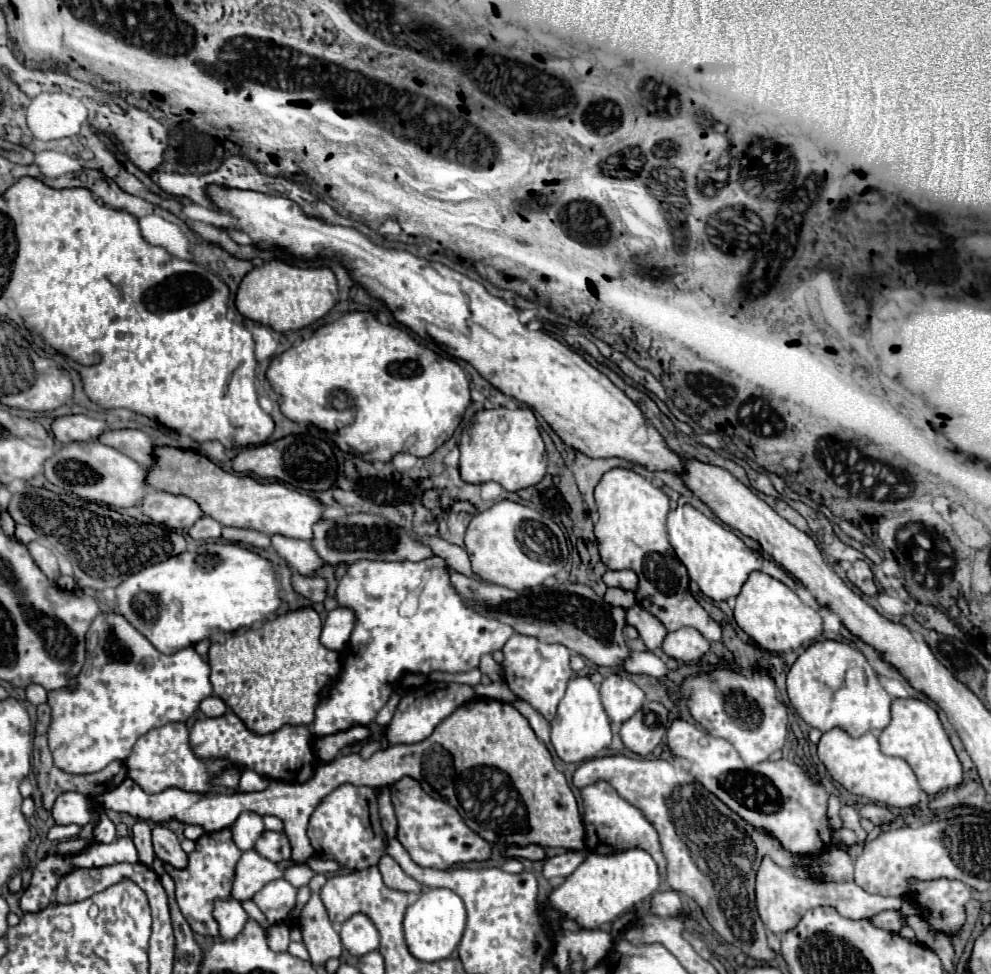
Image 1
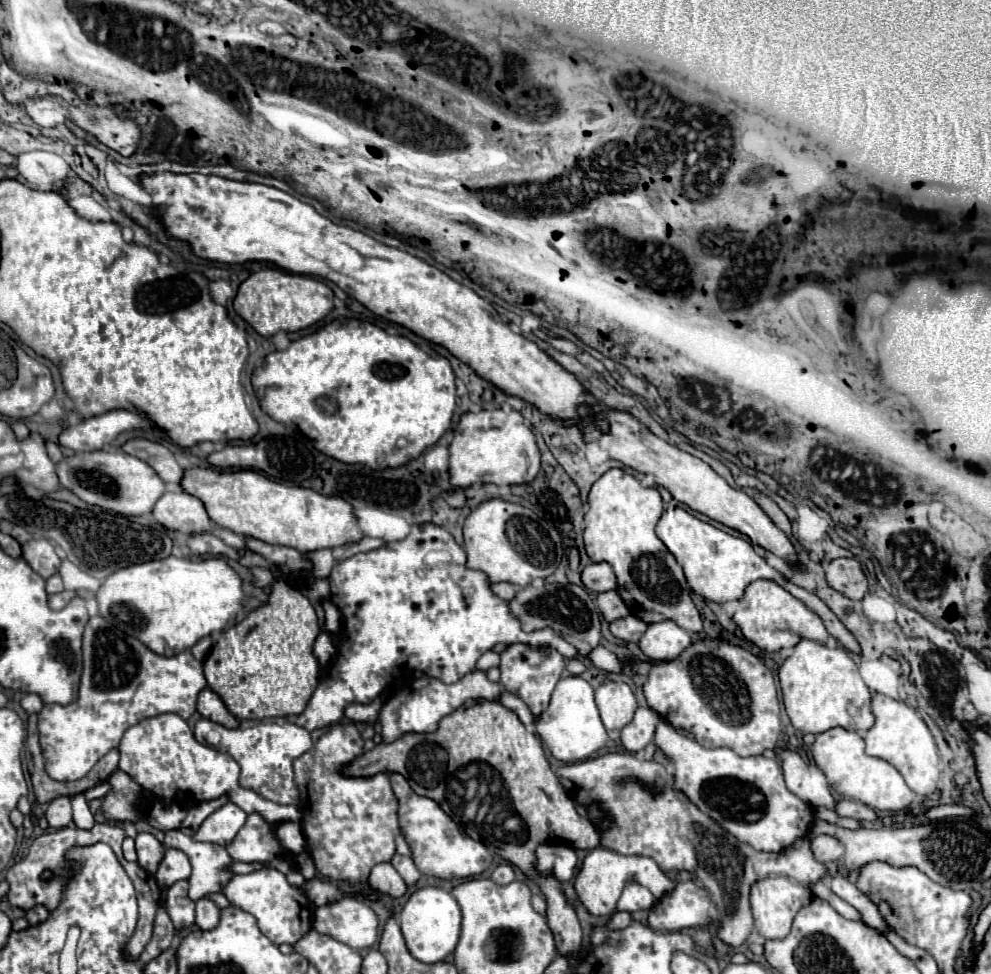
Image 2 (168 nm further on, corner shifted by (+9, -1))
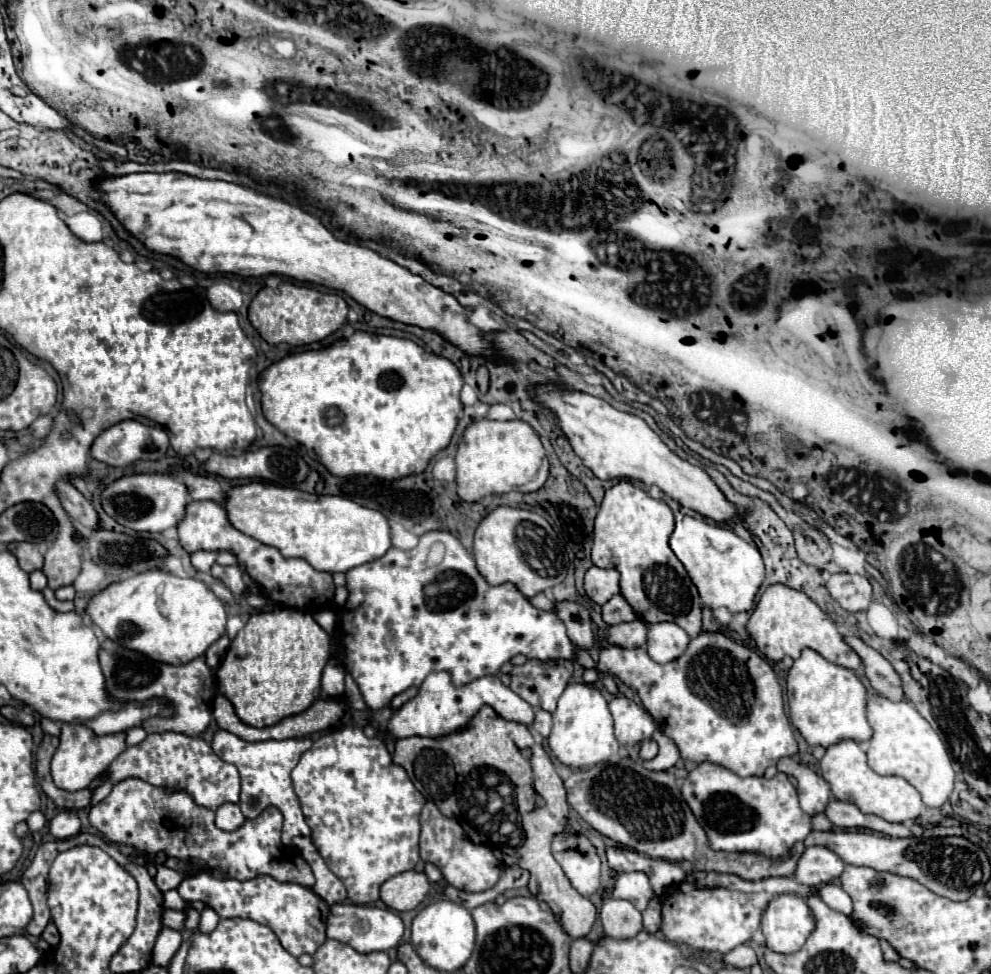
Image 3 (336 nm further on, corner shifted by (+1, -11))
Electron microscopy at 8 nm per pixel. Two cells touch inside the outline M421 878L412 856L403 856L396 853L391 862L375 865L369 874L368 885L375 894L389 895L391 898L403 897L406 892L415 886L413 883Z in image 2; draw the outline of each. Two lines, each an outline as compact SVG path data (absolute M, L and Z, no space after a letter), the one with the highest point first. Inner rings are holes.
M396 853L394 857L391 858L391 865L401 874L401 877L403 877L405 884L408 885L409 888L415 887L413 883L415 883L417 879L422 879L412 856L403 856L400 855L400 853Z
M391 862L375 865L369 874L368 885L373 888L375 894L389 895L394 899L403 897L410 889Z

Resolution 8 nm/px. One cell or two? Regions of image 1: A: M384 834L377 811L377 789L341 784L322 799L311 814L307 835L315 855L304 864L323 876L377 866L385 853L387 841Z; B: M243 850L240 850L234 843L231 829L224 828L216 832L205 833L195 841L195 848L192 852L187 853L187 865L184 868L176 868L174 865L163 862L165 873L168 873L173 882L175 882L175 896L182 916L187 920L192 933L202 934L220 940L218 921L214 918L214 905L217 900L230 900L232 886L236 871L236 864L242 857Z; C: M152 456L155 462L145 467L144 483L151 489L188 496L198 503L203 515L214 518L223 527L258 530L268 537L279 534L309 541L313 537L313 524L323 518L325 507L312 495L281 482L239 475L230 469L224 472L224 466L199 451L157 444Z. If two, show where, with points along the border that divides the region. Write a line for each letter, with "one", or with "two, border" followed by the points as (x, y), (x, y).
A: two, border (313, 855), (324, 859), (334, 859), (342, 869)
B: one
C: one

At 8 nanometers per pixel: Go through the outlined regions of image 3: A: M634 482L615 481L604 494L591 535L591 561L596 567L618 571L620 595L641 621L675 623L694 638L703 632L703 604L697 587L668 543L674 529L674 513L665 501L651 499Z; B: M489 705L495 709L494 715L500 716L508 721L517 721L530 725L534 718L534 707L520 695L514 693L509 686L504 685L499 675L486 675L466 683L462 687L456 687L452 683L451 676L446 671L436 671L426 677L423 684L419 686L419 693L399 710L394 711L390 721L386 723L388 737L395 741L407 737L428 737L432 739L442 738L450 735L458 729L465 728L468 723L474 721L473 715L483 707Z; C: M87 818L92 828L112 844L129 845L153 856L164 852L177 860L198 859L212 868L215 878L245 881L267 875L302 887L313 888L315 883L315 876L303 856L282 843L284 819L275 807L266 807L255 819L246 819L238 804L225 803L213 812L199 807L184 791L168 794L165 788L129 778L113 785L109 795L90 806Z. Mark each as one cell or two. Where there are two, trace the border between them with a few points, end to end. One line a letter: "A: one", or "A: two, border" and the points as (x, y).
A: one
B: one
C: two, border (214, 812), (213, 822), (222, 830), (235, 830), (246, 819)

